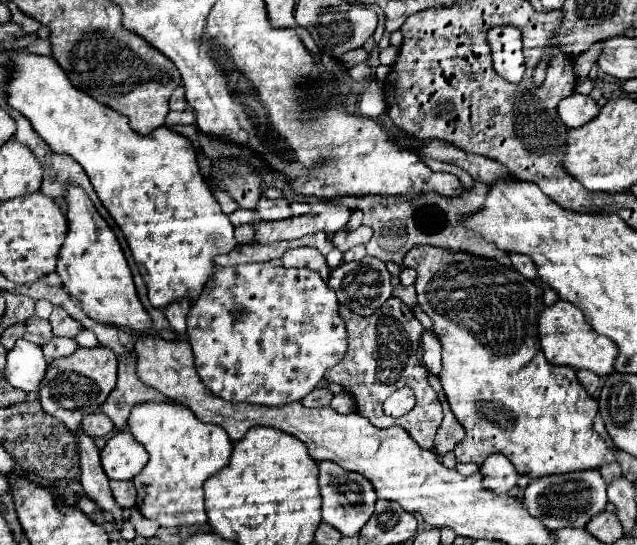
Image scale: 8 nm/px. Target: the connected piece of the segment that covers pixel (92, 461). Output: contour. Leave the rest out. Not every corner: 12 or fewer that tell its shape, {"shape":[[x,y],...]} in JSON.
{"shape":[[79,429],[81,487],[95,505],[123,527],[109,477],[93,439]]}

